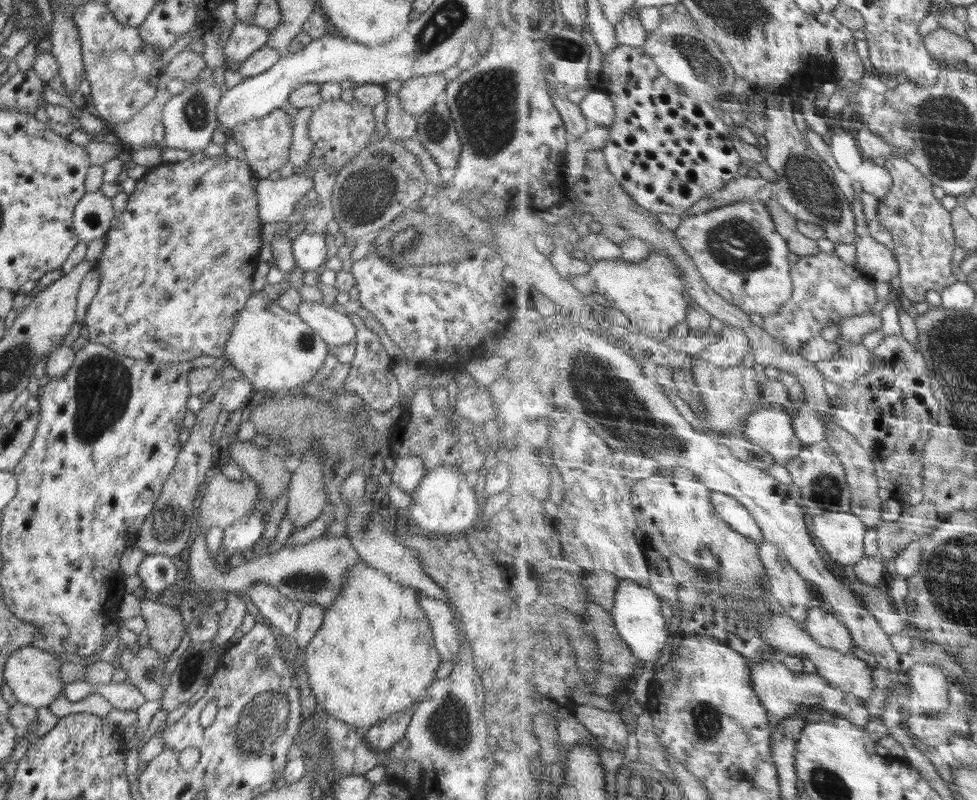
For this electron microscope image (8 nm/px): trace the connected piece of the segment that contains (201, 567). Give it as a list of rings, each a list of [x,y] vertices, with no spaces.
[[[198,529],[196,536],[191,546],[190,558],[186,563],[186,570],[188,570],[187,585],[193,589],[193,593],[200,593],[200,590],[210,593],[225,590],[229,593],[236,593],[238,596],[244,596],[248,591],[248,586],[252,583],[264,583],[274,586],[284,598],[296,602],[300,606],[314,604],[314,606],[320,606],[320,608],[326,610],[332,606],[332,602],[342,592],[350,568],[361,561],[348,536],[339,538],[322,536],[310,540],[304,545],[294,547],[283,545],[273,554],[256,556],[251,558],[247,564],[236,566],[232,570],[229,568],[224,570],[215,563],[215,560],[206,550],[206,532],[201,534],[201,530]]]

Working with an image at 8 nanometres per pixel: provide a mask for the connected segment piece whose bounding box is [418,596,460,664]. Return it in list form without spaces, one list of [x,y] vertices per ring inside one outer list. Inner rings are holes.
[[[428,596],[420,597],[418,604],[425,612],[426,619],[434,632],[434,646],[440,654],[440,660],[444,662],[452,660],[455,664],[459,658],[460,642],[453,623],[453,612],[442,600],[434,600]]]

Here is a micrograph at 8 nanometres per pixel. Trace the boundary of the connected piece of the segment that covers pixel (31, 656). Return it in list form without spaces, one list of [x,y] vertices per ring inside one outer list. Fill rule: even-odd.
[[[30,644],[12,651],[8,660],[5,660],[4,682],[12,689],[19,703],[29,707],[33,706],[36,709],[46,708],[52,702],[56,702],[60,694],[64,695],[66,682],[59,677],[60,666],[62,662],[58,661],[55,655]]]

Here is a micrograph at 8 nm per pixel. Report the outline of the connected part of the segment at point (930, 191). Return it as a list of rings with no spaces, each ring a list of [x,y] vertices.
[[[890,157],[885,167],[895,176],[895,186],[881,199],[880,223],[893,234],[894,242],[892,249],[896,253],[901,264],[901,273],[898,282],[911,304],[917,302],[928,302],[930,290],[939,290],[941,293],[945,288],[958,282],[958,276],[954,274],[954,252],[956,252],[957,238],[952,211],[946,210],[940,199],[934,196],[934,183],[911,161],[904,157]]]

